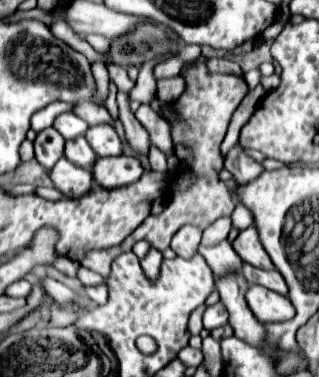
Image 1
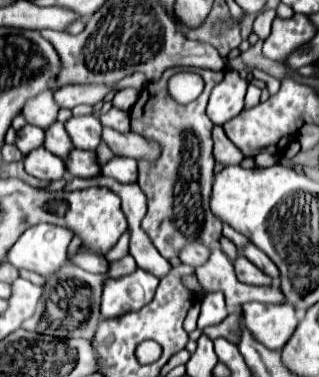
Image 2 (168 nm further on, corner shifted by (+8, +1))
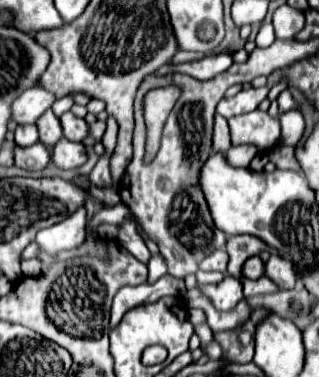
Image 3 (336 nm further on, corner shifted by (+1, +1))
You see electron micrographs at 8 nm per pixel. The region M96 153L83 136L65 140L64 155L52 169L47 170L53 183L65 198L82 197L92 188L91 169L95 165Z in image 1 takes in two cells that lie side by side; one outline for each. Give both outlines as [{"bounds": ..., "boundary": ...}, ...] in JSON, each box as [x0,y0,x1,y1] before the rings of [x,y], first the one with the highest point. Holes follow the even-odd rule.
[{"bounds":[63,136,99,170],"boundary":[[[83,136],[65,140],[63,156],[73,165],[88,170],[91,170],[96,159],[99,159]]]},{"bounds":[47,156,93,199],"boundary":[[[64,156],[47,172],[52,180],[53,188],[61,191],[65,198],[76,199],[82,197],[92,188],[93,177],[91,170],[73,165]]]}]

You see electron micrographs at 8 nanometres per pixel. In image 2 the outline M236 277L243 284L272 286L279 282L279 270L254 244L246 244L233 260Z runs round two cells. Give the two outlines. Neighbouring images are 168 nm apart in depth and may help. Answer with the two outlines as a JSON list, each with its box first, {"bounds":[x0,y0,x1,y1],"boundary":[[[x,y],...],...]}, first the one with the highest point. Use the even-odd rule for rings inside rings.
[{"bounds":[239,244,279,283],"boundary":[[[246,244],[242,250],[239,251],[239,255],[245,256],[250,260],[254,266],[260,268],[264,274],[271,276],[275,283],[279,282],[279,270],[272,260],[268,259],[268,256],[264,255],[264,252],[254,244]]]},{"bounds":[233,255,275,286],"boundary":[[[238,255],[233,260],[233,266],[236,271],[236,277],[243,284],[251,284],[254,286],[272,286],[275,284],[271,276],[264,274],[260,268],[254,266],[245,256]]]}]

